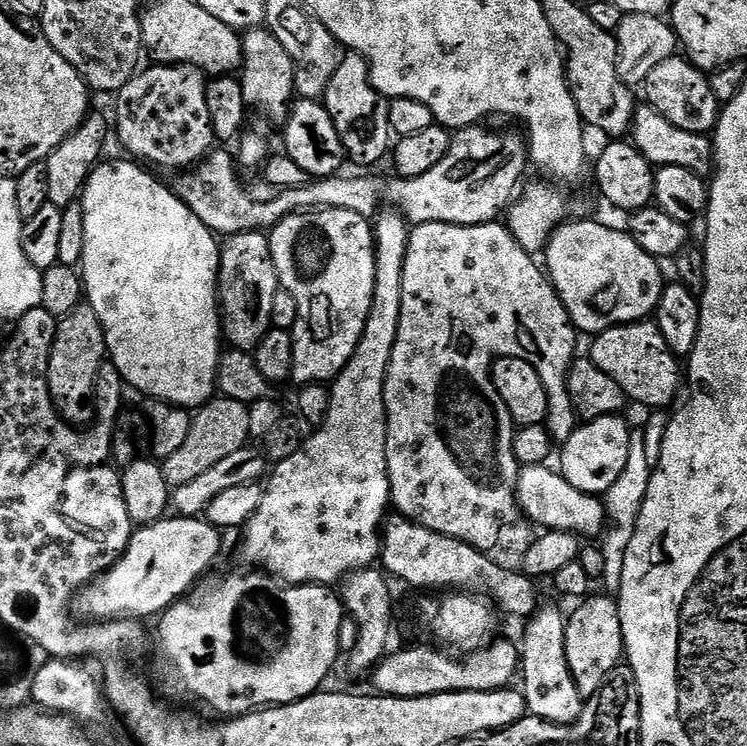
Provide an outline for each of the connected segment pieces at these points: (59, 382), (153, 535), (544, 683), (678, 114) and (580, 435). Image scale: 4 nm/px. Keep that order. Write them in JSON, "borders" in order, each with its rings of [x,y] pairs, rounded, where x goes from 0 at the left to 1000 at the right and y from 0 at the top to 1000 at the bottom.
{"borders":[[[[108,405],[94,421],[79,425],[64,481],[64,521],[71,544],[92,568],[116,571],[123,567],[126,527],[131,520],[134,495],[143,477],[139,438],[118,406]]],[[[232,690],[229,694],[212,697],[207,702],[183,706],[161,751],[143,767],[129,773],[123,782],[112,784],[103,798],[99,810],[103,816],[107,814],[106,824],[123,834],[194,828],[193,826],[213,827],[242,800],[256,795],[264,782],[261,777],[288,753],[289,744],[295,740],[295,718],[296,709],[278,701],[277,696],[260,692]]],[[[719,814],[711,826],[705,827],[701,842],[701,859],[695,859],[696,894],[699,912],[701,906],[701,940],[707,954],[714,960],[722,960],[724,965],[734,965],[739,971],[766,971],[779,957],[784,938],[774,930],[774,920],[763,903],[763,893],[758,887],[758,826],[744,815]]],[[[914,74],[898,75],[892,78],[892,83],[876,88],[876,94],[865,99],[859,122],[862,122],[861,133],[867,141],[881,147],[881,153],[886,153],[892,164],[902,164],[908,174],[948,180],[957,173],[964,161],[967,141],[961,131],[956,131],[952,106]]],[[[834,556],[807,558],[799,563],[788,563],[778,567],[755,591],[755,602],[748,602],[750,637],[780,660],[788,660],[793,665],[803,665],[817,657],[827,638],[838,627],[839,614],[843,610],[843,590],[846,574],[835,564]]]]}

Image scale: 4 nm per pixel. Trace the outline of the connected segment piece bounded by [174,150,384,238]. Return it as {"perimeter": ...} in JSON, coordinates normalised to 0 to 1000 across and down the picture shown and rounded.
{"perimeter":[[[285,201],[256,228],[242,229],[237,235],[241,237],[237,239],[236,247],[233,245],[233,256],[241,264],[241,269],[285,314],[293,314],[300,319],[320,311],[363,308],[368,300],[378,298],[378,292],[388,287],[426,279],[474,282],[474,287],[498,292],[505,288],[510,277],[509,267],[514,263],[513,249],[493,236],[451,233],[416,240],[404,249],[368,252],[365,247],[357,244],[325,247],[320,233],[323,235],[313,218],[312,205],[309,209],[305,204]]]}

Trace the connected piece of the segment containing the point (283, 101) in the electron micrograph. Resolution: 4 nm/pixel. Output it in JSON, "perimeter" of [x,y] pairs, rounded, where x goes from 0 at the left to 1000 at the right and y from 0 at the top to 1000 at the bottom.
{"perimeter":[[[357,36],[335,38],[325,44],[327,83],[319,106],[324,115],[324,126],[329,131],[333,146],[353,150],[359,161],[365,161],[369,169],[379,168],[386,158],[386,146],[394,138],[396,129],[396,90],[378,63],[378,56],[367,51]]]}

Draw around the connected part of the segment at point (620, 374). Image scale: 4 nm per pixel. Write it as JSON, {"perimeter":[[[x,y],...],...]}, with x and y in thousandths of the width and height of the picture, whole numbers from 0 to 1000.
{"perimeter":[[[876,432],[825,434],[802,446],[794,456],[798,457],[793,461],[790,481],[795,491],[817,501],[817,507],[833,517],[842,538],[853,536],[863,542],[867,550],[889,550],[893,542],[906,540],[910,515],[913,520],[913,488],[897,464],[892,464],[892,453],[886,453],[886,442],[881,442]]]}

